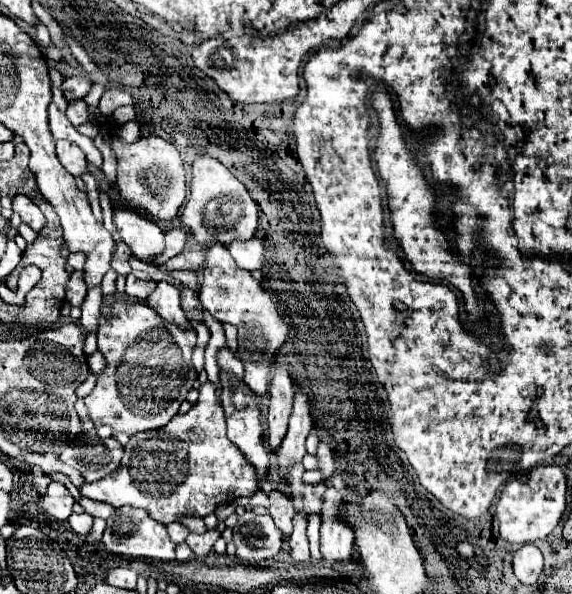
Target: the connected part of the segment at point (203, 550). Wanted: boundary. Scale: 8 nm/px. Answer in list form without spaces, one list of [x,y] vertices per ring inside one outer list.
[[[208,530],[204,534],[188,534],[186,544],[194,552],[196,560],[204,560],[210,554],[210,550],[212,550],[212,546],[214,546],[214,542],[218,538],[220,538],[220,532],[218,530]]]

